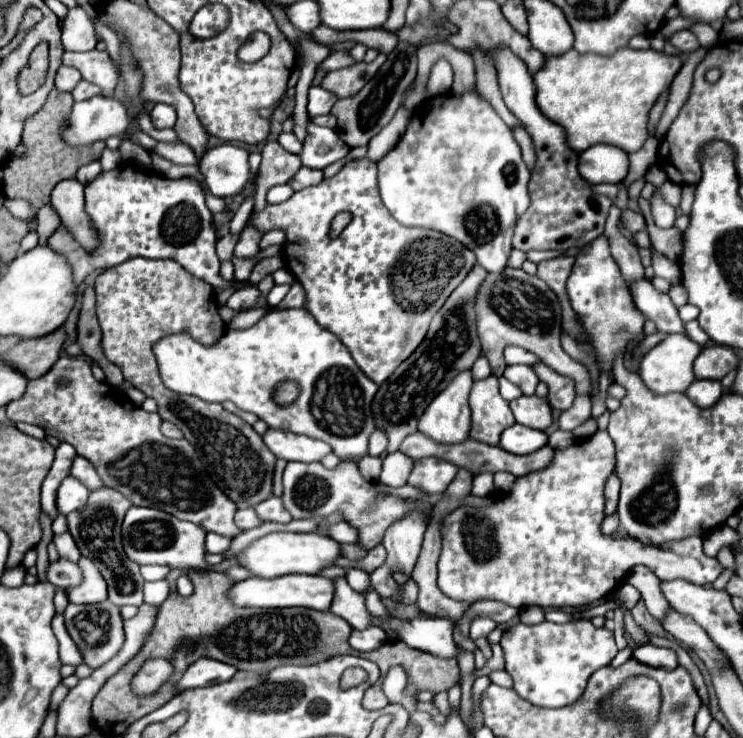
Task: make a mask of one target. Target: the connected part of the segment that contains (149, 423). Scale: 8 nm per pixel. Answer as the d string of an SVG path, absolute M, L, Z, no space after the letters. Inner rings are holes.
M62 355L56 365L38 379L32 379L28 383L28 389L22 399L12 401L6 407L6 415L12 423L32 423L46 431L46 435L54 435L64 443L72 443L76 447L78 455L92 461L98 475L102 477L106 487L112 487L120 491L124 497L128 497L134 505L140 507L156 507L162 509L182 521L190 521L194 525L200 525L204 531L214 531L224 537L236 537L242 533L234 523L234 511L236 503L232 503L224 493L212 483L212 479L206 475L202 465L196 465L196 449L186 439L168 439L160 431L160 415L148 413L126 397L126 393L118 387L112 387L108 383L98 383L92 377L90 359L88 357L68 357ZM60 377L66 377L68 385L58 385L56 381ZM144 449L144 461L132 459L132 451Z

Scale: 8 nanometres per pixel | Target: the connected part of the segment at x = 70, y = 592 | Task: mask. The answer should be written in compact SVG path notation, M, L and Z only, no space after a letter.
M82 557L78 561L78 565L84 573L84 581L80 585L74 585L72 589L66 589L68 601L70 603L100 603L100 601L108 599L106 581L102 579L96 565L86 557Z

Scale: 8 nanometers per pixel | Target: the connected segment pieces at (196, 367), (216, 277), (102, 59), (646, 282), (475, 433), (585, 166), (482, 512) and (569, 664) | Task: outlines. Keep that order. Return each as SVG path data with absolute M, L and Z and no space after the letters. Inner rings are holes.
M304 309L272 311L246 331L228 329L224 337L212 347L200 345L186 333L168 335L156 343L154 353L160 367L160 377L164 385L174 393L200 397L202 401L214 401L214 403L232 401L236 407L258 415L258 419L266 421L268 427L308 435L312 439L320 439L328 443L340 459L366 455L368 437L374 431L370 403L372 397L376 395L378 385L368 377L364 377L360 367L352 361L348 347L344 347L344 343L334 333L322 329L312 319L310 313L304 313ZM288 379L300 383L302 389L300 397L290 407L278 407L272 401L272 391L280 381L288 381Z
M122 163L112 171L102 171L86 185L84 209L98 233L98 245L92 253L86 251L64 225L48 237L48 245L70 261L76 285L80 285L92 271L110 269L132 257L174 259L194 277L208 281L216 295L222 289L242 289L250 285L249 282L226 281L220 277L212 213L208 211L204 191L194 177L168 179L156 171Z
M94 49L88 53L64 53L62 63L76 67L86 81L100 85L104 97L114 95L114 87L118 83L118 71L106 51Z
M642 277L632 283L632 297L636 307L656 323L662 333L686 333L684 323L678 317L678 309L670 301L670 297L658 291L650 279Z
M496 375L474 383L470 391L470 409L470 437L488 445L498 445L502 431L516 423L508 401L504 401L498 391Z
M594 145L580 153L580 175L586 181L596 183L620 183L628 175L628 155L614 145Z
M596 431L588 439L578 439L568 449L556 451L550 467L518 477L512 491L504 497L494 497L494 503L476 509L460 507L444 517L440 527L444 545L444 567L438 567L438 587L444 595L456 601L496 599L512 607L584 607L606 597L618 581L624 579L632 565L646 565L658 579L686 579L696 585L714 583L724 567L718 559L702 551L700 537L666 543L662 547L644 545L632 537L612 539L600 533L604 519L604 485L616 469L614 443L608 431Z
M588 619L566 625L542 621L538 625L512 625L500 641L504 649L506 671L514 679L514 691L538 707L566 707L580 699L594 671L610 665L618 647L614 633L606 627L594 627Z

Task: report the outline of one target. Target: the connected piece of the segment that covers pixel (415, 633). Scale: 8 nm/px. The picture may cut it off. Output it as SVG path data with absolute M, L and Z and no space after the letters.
M390 619L380 627L384 631L394 631L404 643L414 649L428 651L441 658L457 657L458 645L452 639L452 621L442 619Z

